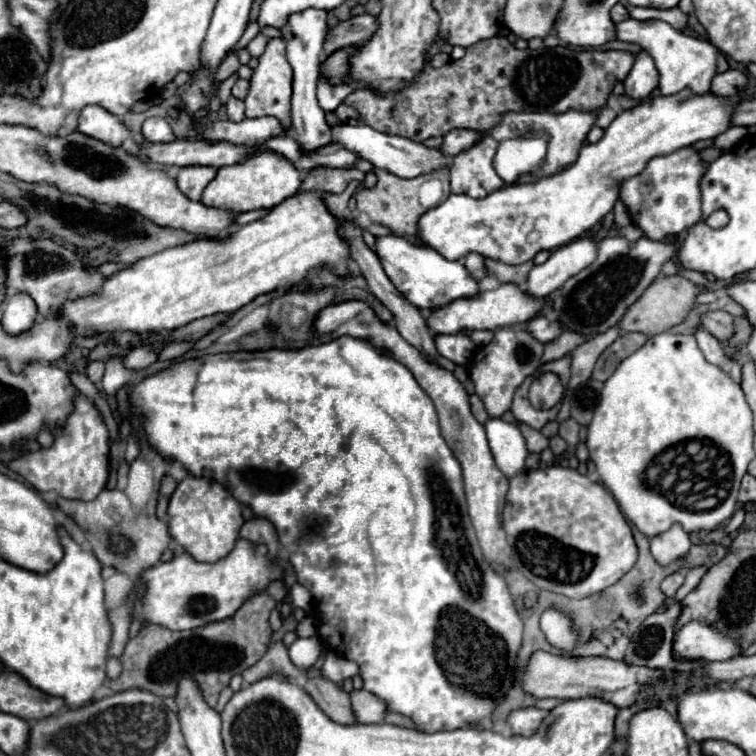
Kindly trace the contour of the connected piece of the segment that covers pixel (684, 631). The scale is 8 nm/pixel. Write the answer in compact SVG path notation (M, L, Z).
M695 621L679 629L673 649L681 659L693 659L693 661L699 661L699 659L727 661L741 653L739 645L733 639L723 637L713 627L707 627Z

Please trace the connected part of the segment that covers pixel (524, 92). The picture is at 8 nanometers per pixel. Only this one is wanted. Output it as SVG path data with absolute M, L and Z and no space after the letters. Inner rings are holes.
M493 37L467 47L463 59L449 61L439 69L427 67L425 77L421 73L401 91L379 93L371 87L363 87L355 89L345 103L361 113L365 125L381 133L407 137L421 143L429 137L443 137L451 129L483 131L485 127L497 123L505 111L563 113L569 109L601 109L613 85L627 77L633 61L635 53L627 51L577 53L569 47L521 51L505 37Z

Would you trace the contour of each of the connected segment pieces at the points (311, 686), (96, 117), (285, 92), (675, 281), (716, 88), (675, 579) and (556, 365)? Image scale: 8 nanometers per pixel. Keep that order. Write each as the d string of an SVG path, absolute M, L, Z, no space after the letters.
M311 677L303 689L313 697L313 701L321 707L321 711L335 723L341 723L341 725L359 723L357 717L353 715L349 695L335 683L323 677Z
M87 105L81 111L77 131L93 139L105 141L113 147L119 147L117 143L123 143L129 137L129 129L115 115L111 115L107 109L97 105Z
M271 39L267 45L263 59L259 57L259 65L255 67L255 73L251 77L251 87L245 97L245 117L259 119L259 117L275 117L279 123L285 123L289 131L291 125L291 85L293 85L293 67L289 67L287 55L285 55L285 41L283 39Z
M673 275L673 277L661 277L661 279L655 279L651 283L651 287L643 293L643 297L633 303L629 307L629 311L625 313L625 317L621 319L619 327L623 331L639 331L647 337L653 337L653 335L659 335L663 331L669 331L673 325L681 323L683 319L687 319L689 311L693 309L695 305L695 297L703 291L701 285L695 285L691 283L689 279L681 277L681 275Z
M729 69L725 73L717 73L711 83L711 93L715 95L735 95L747 87L747 77L741 71Z
M673 573L673 575L669 575L669 577L661 583L661 591L663 591L667 597L673 597L675 591L683 585L683 581L685 581L683 573Z
M563 357L559 361L552 361L542 365L544 372L554 372L559 379L569 379L569 357Z

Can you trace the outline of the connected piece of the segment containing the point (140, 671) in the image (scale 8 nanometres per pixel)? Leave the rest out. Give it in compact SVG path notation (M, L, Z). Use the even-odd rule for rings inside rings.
M259 593L253 595L233 617L197 629L169 631L161 625L145 625L137 637L129 639L125 653L121 655L123 673L119 679L109 681L109 687L115 693L145 689L159 697L175 697L177 683L189 677L199 685L207 705L215 707L219 693L229 685L231 677L243 673L265 655L269 645L269 613L275 605L277 603L271 595Z

